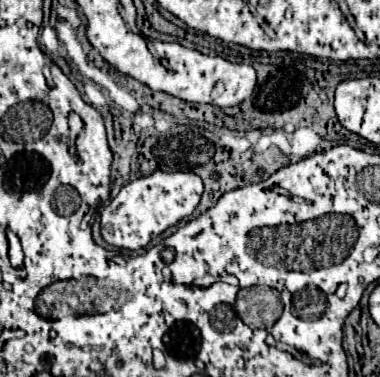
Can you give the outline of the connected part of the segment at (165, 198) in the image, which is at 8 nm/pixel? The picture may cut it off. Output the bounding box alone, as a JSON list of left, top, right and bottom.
[100,171,204,251]

